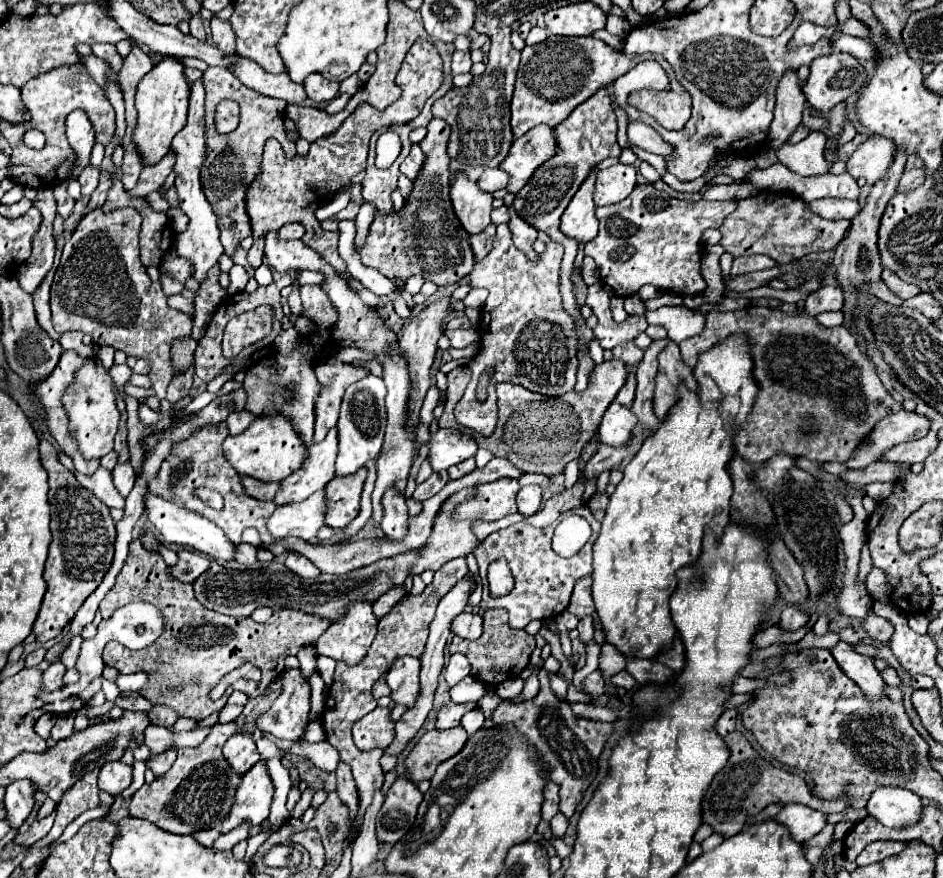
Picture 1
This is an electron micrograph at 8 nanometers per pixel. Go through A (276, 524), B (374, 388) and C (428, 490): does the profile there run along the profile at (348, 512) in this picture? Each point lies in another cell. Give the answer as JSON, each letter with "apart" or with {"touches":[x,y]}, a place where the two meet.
{"A":{"touches":[327,506]},"B":{"touches":[350,474]},"C":"apart"}

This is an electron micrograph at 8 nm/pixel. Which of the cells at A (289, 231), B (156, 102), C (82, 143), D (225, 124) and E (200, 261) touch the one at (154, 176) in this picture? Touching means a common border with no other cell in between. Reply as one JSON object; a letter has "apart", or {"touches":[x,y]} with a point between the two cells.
{"A":"apart","B":{"touches":[158,160]},"C":"apart","D":"apart","E":{"touches":[175,158]}}

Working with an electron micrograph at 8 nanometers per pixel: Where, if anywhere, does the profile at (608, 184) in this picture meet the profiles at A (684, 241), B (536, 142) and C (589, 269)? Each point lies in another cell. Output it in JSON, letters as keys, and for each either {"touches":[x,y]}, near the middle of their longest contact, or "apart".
{"A":{"touches":[619,201]},"B":"apart","C":"apart"}

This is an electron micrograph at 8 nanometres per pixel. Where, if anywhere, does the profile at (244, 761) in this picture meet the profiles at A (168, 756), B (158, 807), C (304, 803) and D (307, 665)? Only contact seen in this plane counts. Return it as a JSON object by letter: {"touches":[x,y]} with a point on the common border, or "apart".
{"A":"apart","B":{"touches":[228,760]},"C":"apart","D":"apart"}

